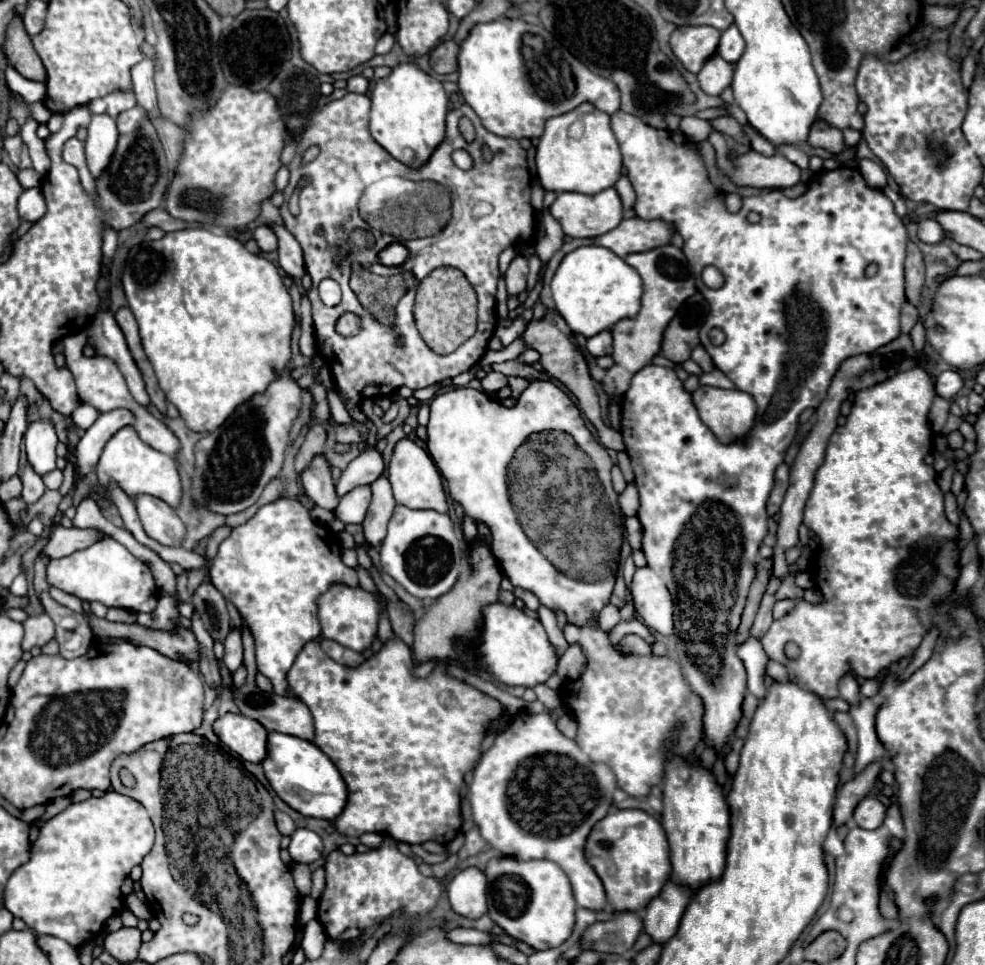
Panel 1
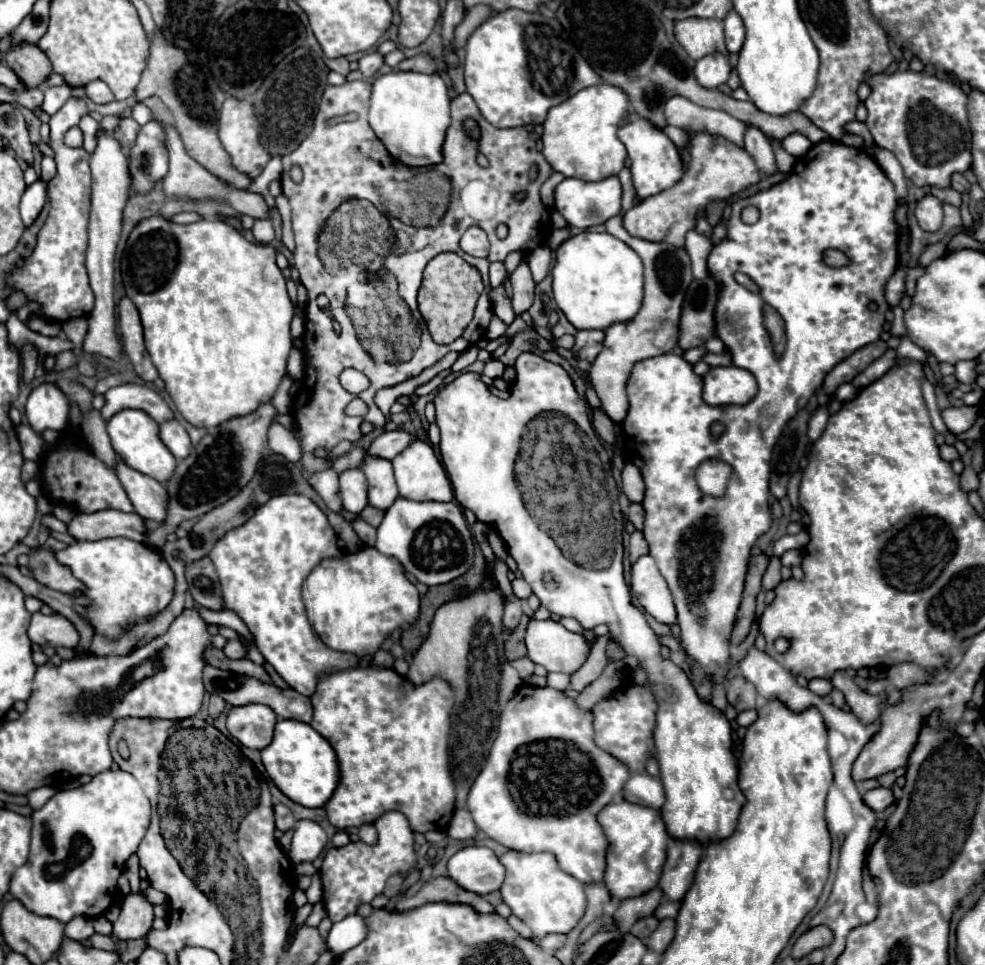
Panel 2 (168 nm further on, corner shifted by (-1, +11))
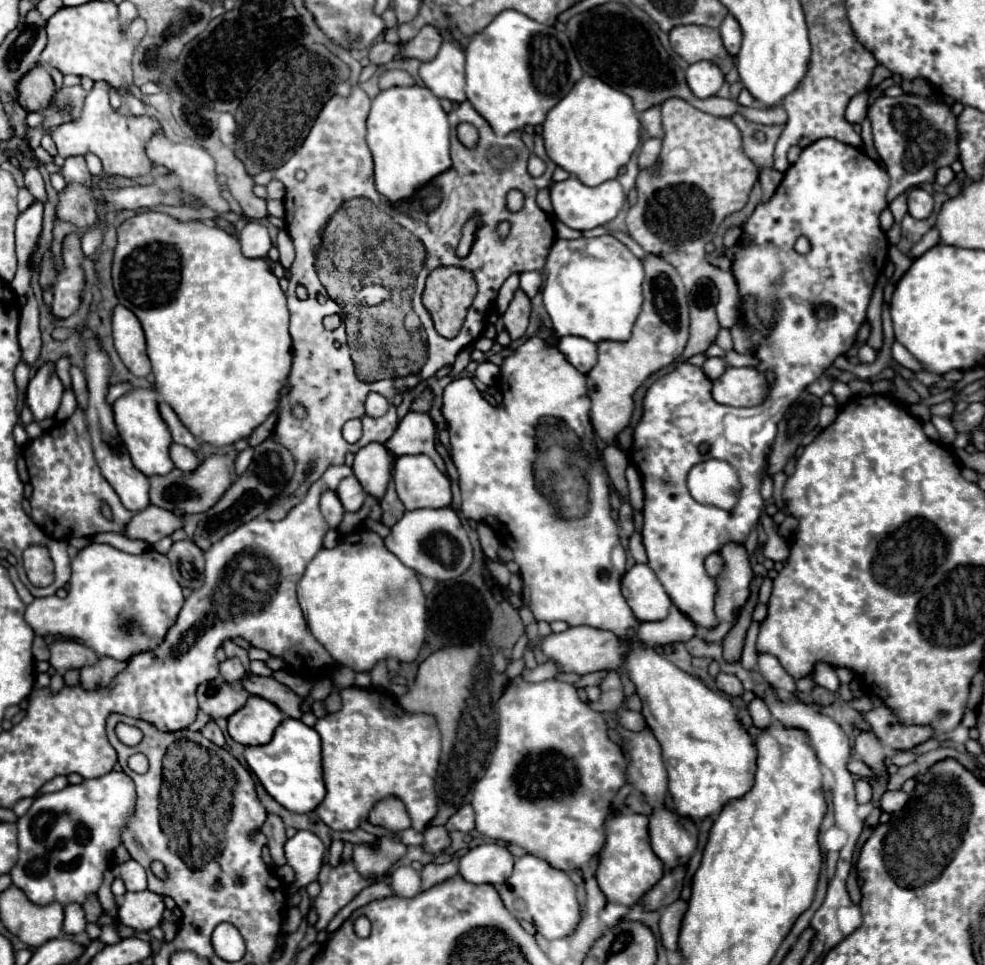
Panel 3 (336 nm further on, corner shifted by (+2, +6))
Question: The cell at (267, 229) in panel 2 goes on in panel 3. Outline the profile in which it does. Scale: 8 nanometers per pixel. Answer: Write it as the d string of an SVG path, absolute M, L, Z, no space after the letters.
M249 221L245 225L245 229L239 233L239 241L245 257L267 257L267 251L271 249L269 231L257 221Z

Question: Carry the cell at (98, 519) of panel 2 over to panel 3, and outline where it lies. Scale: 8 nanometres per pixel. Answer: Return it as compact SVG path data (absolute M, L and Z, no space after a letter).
M149 505L147 509L135 513L131 521L125 525L123 535L129 539L141 539L147 545L155 545L159 539L171 535L175 529L181 527L181 517L173 515L171 511L159 509Z

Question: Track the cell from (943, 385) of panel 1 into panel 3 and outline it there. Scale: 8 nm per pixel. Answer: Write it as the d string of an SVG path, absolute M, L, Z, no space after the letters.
M895 341L893 343L893 347L891 347L891 355L893 355L893 359L901 365L901 367L905 367L905 369L911 369L911 371L923 371L923 365L903 347L903 345L899 345L899 341Z

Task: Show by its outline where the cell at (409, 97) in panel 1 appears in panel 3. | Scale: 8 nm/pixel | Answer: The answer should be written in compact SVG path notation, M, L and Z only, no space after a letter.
M391 87L381 91L367 117L367 143L375 161L375 185L391 203L409 197L417 185L451 167L449 121L441 101L427 87Z

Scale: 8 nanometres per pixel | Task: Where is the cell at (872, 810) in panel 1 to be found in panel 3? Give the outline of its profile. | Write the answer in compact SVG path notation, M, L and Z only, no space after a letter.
M885 791L883 797L879 799L877 807L881 811L887 811L887 813L897 813L897 811L903 809L907 799L909 799L909 795L905 795L903 791Z

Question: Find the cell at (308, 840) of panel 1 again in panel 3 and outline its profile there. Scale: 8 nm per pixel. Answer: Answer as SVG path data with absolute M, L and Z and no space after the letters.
M297 831L297 835L285 843L285 857L287 863L297 873L295 883L299 887L305 887L317 879L323 855L325 855L325 845L311 831Z

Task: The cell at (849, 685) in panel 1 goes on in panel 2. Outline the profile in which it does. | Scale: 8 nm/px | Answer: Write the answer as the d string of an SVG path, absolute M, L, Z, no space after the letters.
M836 672L836 674L832 676L832 684L834 684L834 688L838 688L838 690L844 692L846 704L850 706L852 714L854 714L862 724L872 724L874 720L880 718L880 712L882 712L882 708L884 708L884 698L886 698L886 694L872 696L872 694L860 690L846 672Z

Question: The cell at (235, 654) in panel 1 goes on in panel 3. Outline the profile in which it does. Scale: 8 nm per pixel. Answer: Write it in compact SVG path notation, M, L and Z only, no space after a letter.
M237 657L225 659L219 669L221 669L221 675L223 675L229 683L237 683L237 681L245 675L245 667L241 665L241 661L239 661Z

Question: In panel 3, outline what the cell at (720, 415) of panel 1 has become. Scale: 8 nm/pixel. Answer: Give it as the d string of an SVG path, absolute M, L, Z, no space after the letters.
M729 367L713 381L713 399L733 407L753 407L763 403L769 393L769 379L753 367Z

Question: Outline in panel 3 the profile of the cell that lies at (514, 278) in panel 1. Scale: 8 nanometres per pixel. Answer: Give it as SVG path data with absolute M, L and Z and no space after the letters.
M517 289L513 301L509 303L509 307L503 315L505 329L509 331L511 339L519 339L525 333L525 329L529 325L529 317L531 317L531 299L521 289Z

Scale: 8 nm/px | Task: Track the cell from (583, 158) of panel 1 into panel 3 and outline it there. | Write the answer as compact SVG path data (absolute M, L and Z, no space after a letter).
M585 75L549 113L543 123L545 151L551 161L569 175L595 187L615 179L619 169L627 165L639 147L639 117L631 105L631 97L619 93L607 83Z

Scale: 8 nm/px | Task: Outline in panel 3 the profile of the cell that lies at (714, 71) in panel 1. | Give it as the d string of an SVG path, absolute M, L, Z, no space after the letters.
M699 61L699 63L689 65L689 69L685 71L685 77L687 77L689 89L699 99L713 97L725 83L723 71L711 61Z

